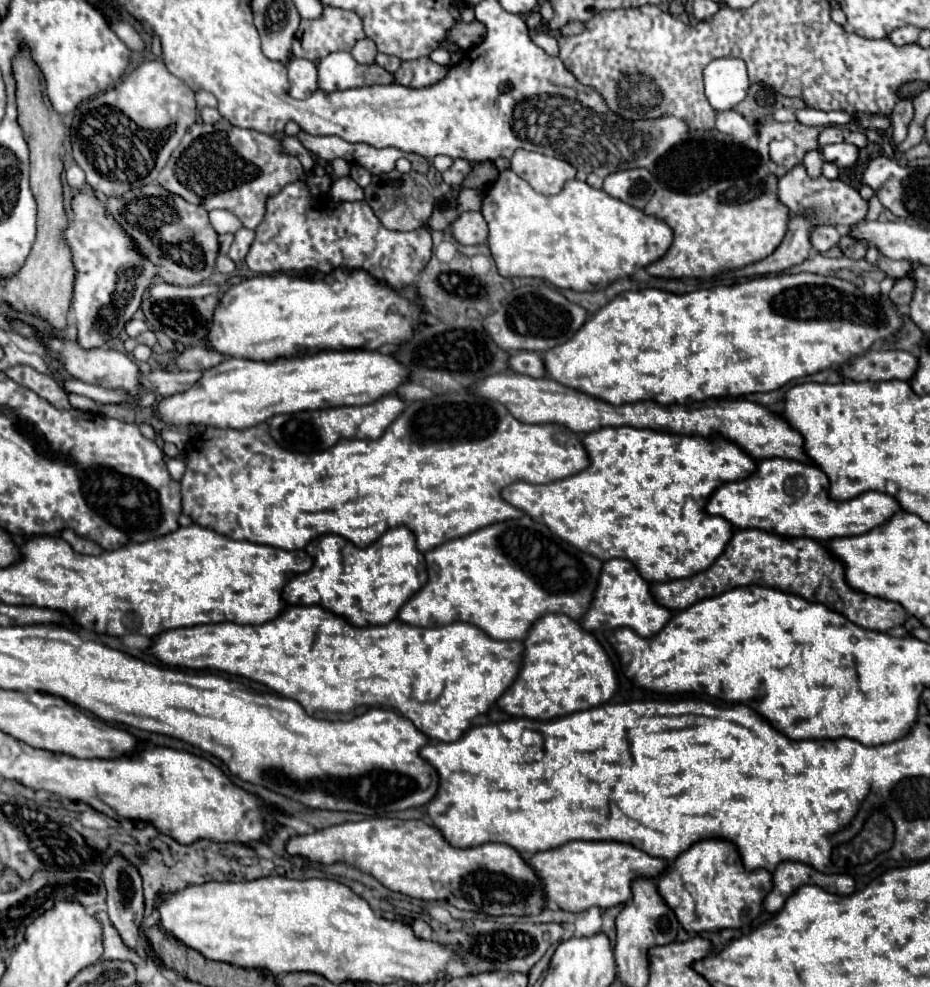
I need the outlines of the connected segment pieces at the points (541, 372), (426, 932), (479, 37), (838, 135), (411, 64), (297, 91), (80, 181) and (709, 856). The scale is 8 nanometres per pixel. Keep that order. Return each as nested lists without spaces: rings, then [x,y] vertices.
[[[534,351],[514,353],[508,359],[508,365],[510,365],[512,371],[522,373],[522,375],[530,375],[530,377],[546,377],[548,375],[542,355],[540,353],[534,353]]]
[[[414,919],[414,923],[412,923],[412,929],[416,931],[416,935],[418,937],[422,937],[422,939],[434,939],[434,929],[424,921],[424,919]]]
[[[474,21],[474,23],[458,23],[450,33],[450,41],[454,41],[458,47],[462,49],[472,49],[476,45],[480,45],[484,41],[484,35],[486,35],[486,27],[484,23],[480,21]]]
[[[826,127],[820,137],[818,137],[818,143],[820,145],[830,145],[830,143],[840,143],[844,141],[844,133],[840,127]]]
[[[420,57],[414,61],[402,61],[400,69],[394,73],[396,83],[406,87],[428,87],[446,75],[446,67],[434,63],[430,57]]]
[[[290,59],[288,63],[288,81],[290,89],[288,95],[296,99],[310,97],[318,85],[316,85],[316,65],[308,59]]]
[[[74,163],[68,171],[66,171],[66,181],[70,187],[74,189],[82,189],[86,185],[86,179],[84,179],[84,171]]]
[[[708,839],[694,843],[684,851],[656,879],[656,887],[664,903],[674,911],[678,923],[688,933],[742,929],[758,917],[762,899],[772,889],[772,875],[768,871],[746,871],[732,843]]]

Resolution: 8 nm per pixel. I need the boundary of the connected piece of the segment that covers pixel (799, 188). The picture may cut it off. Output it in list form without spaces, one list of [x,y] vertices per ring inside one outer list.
[[[796,165],[778,181],[778,199],[790,209],[792,215],[812,215],[814,223],[834,225],[838,229],[850,229],[852,225],[864,221],[868,213],[868,201],[860,197],[858,189],[842,179],[828,179],[824,175],[812,179],[804,165]]]

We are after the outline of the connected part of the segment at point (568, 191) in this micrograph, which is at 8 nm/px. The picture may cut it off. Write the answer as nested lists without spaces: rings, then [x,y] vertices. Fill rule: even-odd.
[[[510,169],[502,171],[496,183],[486,191],[482,215],[488,221],[488,247],[492,251],[500,275],[540,277],[554,283],[556,287],[574,291],[604,291],[608,283],[624,275],[632,275],[634,267],[642,269],[664,257],[674,239],[672,229],[660,217],[646,215],[642,209],[614,199],[602,189],[594,189],[584,181],[572,179],[558,195],[546,197],[536,193],[524,179],[520,179]]]

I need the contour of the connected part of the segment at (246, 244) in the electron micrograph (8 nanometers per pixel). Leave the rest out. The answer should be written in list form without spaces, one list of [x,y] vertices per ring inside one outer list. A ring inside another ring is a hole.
[[[242,227],[242,229],[236,233],[236,239],[234,239],[232,247],[230,247],[228,257],[230,257],[234,263],[244,261],[244,257],[246,257],[246,255],[248,255],[248,251],[250,251],[252,241],[254,241],[254,239],[252,239],[252,229]]]

